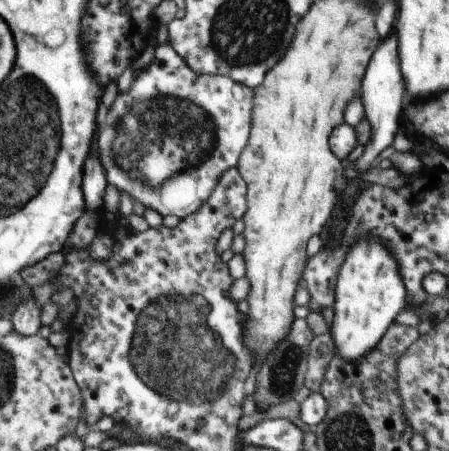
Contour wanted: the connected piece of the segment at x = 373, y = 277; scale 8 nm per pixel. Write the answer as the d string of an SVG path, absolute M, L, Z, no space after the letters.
M360 239L348 253L344 264L341 265L339 275L335 284L335 303L333 304L334 317L330 326L334 344L338 354L349 363L367 355L384 336L384 333L395 321L396 315L406 308L407 290L402 282L402 277L398 274L398 264L394 258L386 252L386 248L378 242Z

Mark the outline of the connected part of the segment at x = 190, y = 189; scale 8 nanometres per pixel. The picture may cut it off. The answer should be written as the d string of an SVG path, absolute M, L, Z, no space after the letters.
M169 42L156 46L153 62L145 70L136 72L136 74L138 76L136 75L130 91L127 94L118 92L112 108L108 111L108 116L102 116L106 120L100 124L100 136L98 136L95 144L100 144L100 158L104 160L104 168L108 168L107 174L110 184L116 186L120 192L128 192L134 201L139 200L145 207L157 210L163 217L167 214L175 214L178 218L184 219L206 202L207 197L215 187L215 184L219 182L223 172L226 172L229 168L236 167L236 164L238 164L238 156L242 154L242 150L244 150L244 146L248 142L248 136L250 136L253 89L248 85L232 80L231 77L197 73L192 67L189 67L187 61L172 48Z

